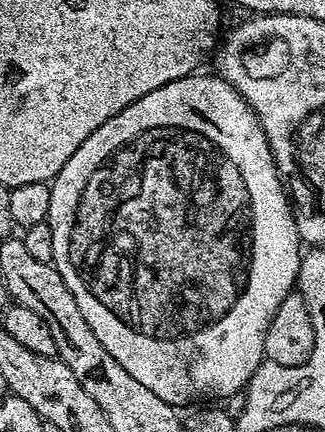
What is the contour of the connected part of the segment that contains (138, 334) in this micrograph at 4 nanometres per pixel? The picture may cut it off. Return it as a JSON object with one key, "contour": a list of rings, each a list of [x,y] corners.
{"contour":[[[196,72],[186,78],[178,78],[126,106],[117,116],[105,120],[97,132],[93,132],[69,156],[69,160],[50,183],[49,212],[47,222],[53,232],[53,256],[51,262],[56,272],[65,280],[81,316],[89,320],[93,336],[105,344],[105,352],[133,376],[133,380],[145,384],[149,392],[161,396],[170,406],[183,408],[194,398],[220,398],[226,400],[233,392],[244,389],[260,362],[264,361],[265,334],[269,324],[281,308],[281,304],[296,289],[299,281],[301,239],[295,223],[295,212],[289,201],[285,183],[275,167],[267,133],[259,122],[253,107],[221,76]]]}

